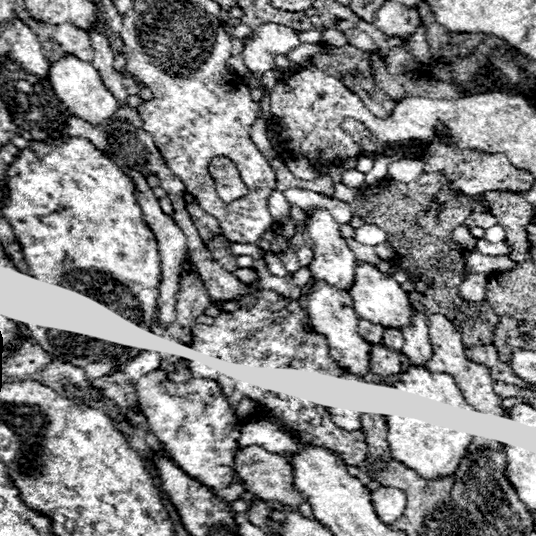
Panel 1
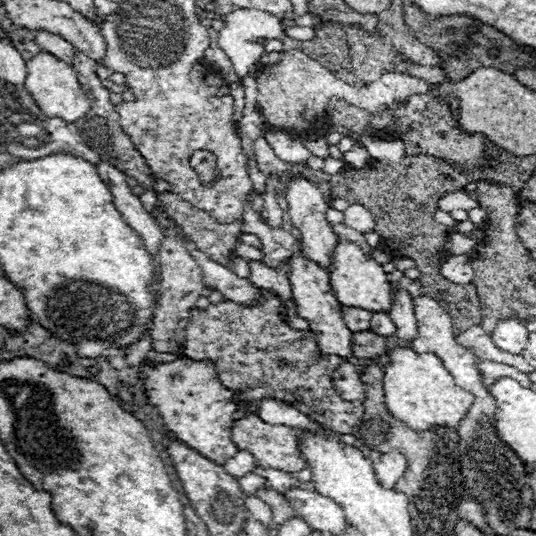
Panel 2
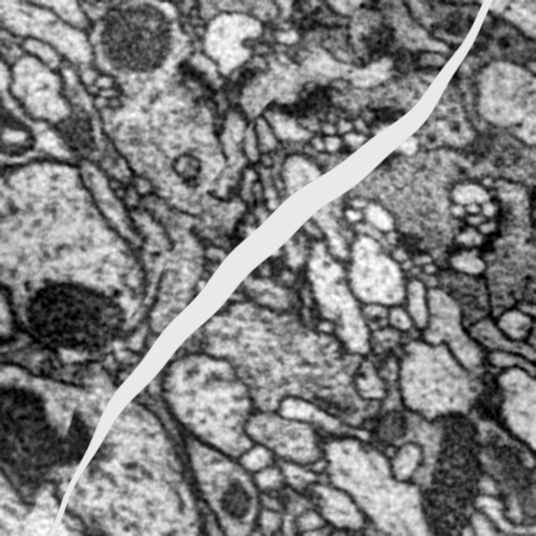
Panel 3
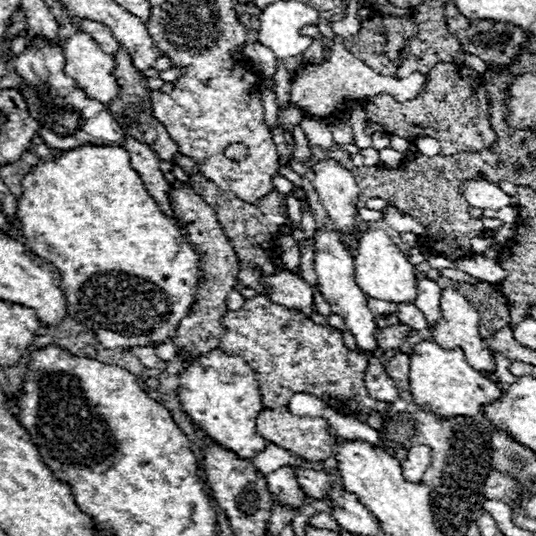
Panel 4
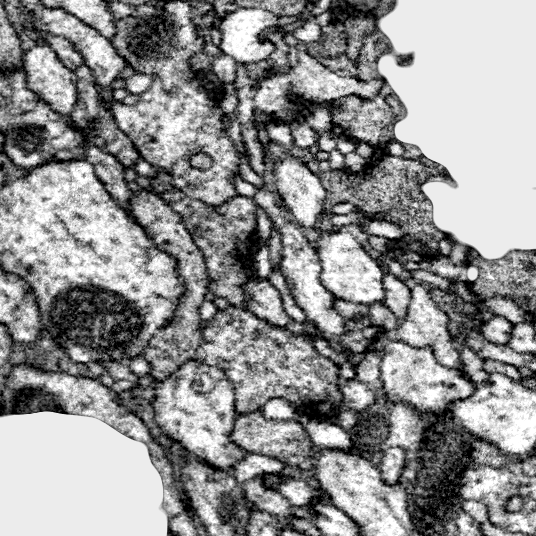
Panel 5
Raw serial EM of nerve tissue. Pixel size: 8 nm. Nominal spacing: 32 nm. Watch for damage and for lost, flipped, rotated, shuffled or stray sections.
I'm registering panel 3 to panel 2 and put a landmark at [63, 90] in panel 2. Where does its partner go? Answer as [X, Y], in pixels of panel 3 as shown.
[47, 95]

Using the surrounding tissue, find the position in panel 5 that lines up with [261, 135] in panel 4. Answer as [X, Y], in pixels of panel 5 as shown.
[226, 143]

